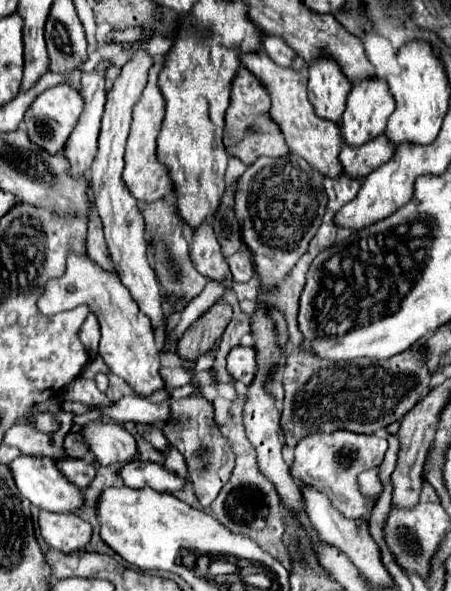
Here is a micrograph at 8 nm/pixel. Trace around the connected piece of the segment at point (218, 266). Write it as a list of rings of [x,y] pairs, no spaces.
[[[207,221],[193,229],[193,241],[189,245],[189,257],[195,265],[195,269],[201,275],[207,275],[209,279],[231,277],[229,265],[221,255],[219,241],[217,241],[217,237],[215,237],[215,233]]]

